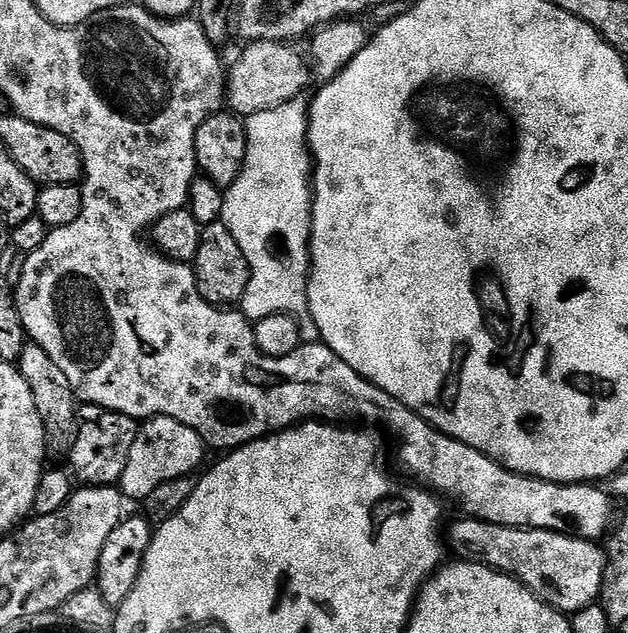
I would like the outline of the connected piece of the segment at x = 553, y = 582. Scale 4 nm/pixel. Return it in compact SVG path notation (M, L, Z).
M461 516L458 522L453 522L447 530L447 546L454 550L458 559L467 562L478 562L484 566L490 566L492 570L498 570L504 574L510 574L517 578L539 600L543 600L548 606L554 606L566 615L572 616L577 611L596 603L601 597L601 585L603 584L603 572L605 571L604 549L600 550L597 542L589 542L586 538L573 538L570 534L560 534L550 530L528 530L527 528L507 528L499 524L485 522L482 518Z

